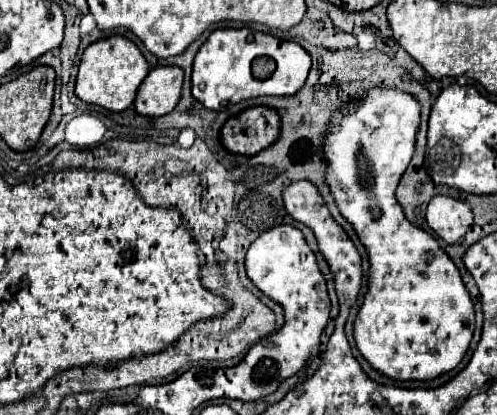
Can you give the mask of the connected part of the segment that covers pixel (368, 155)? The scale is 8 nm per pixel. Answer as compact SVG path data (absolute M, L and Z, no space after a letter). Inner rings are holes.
M371 89L359 103L347 105L347 109L343 107L331 119L331 127L325 135L325 157L329 163L327 183L341 215L355 227L371 261L369 291L355 319L355 343L373 369L399 381L435 379L441 373L455 369L467 353L475 327L473 301L455 263L439 247L437 239L407 221L395 199L395 187L415 149L417 125L419 103L413 95L395 89ZM427 252L433 253L429 262L424 260Z

